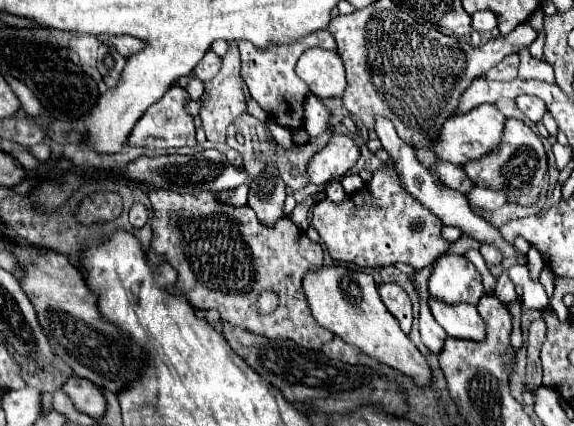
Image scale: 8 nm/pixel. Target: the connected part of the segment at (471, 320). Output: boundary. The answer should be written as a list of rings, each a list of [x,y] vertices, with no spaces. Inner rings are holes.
[[[429,296],[429,308],[449,336],[469,340],[485,338],[485,322],[473,304],[445,304]]]

